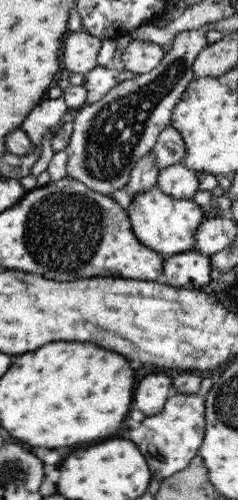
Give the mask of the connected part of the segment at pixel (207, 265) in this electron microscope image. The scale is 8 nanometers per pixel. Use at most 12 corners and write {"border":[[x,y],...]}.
{"border":[[198,250],[164,257],[166,284],[202,289],[211,256]]}

